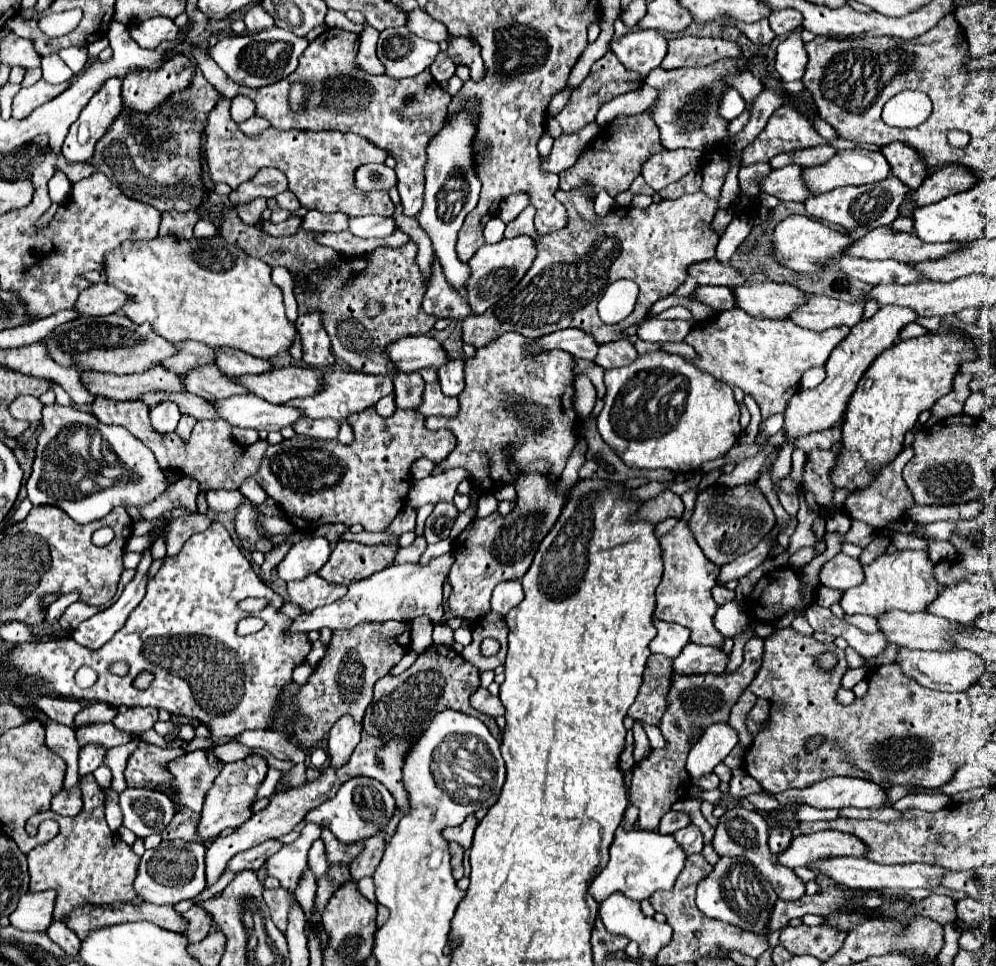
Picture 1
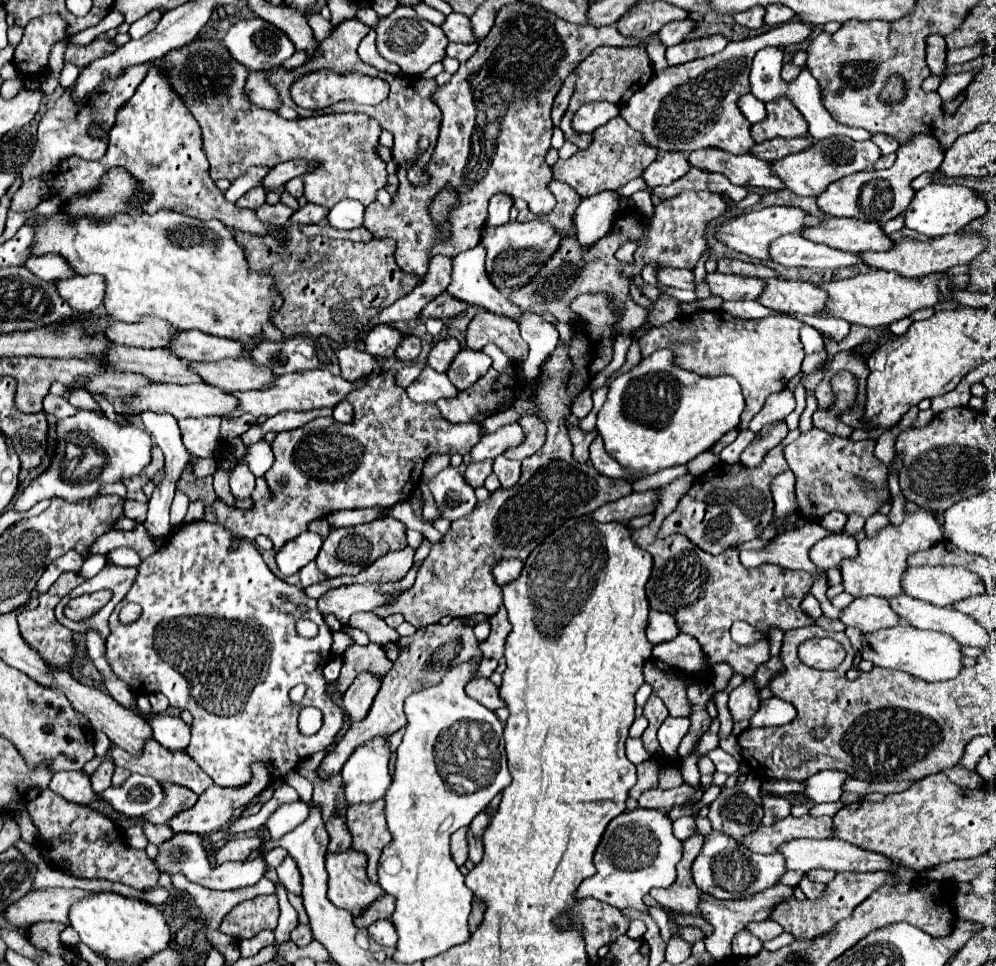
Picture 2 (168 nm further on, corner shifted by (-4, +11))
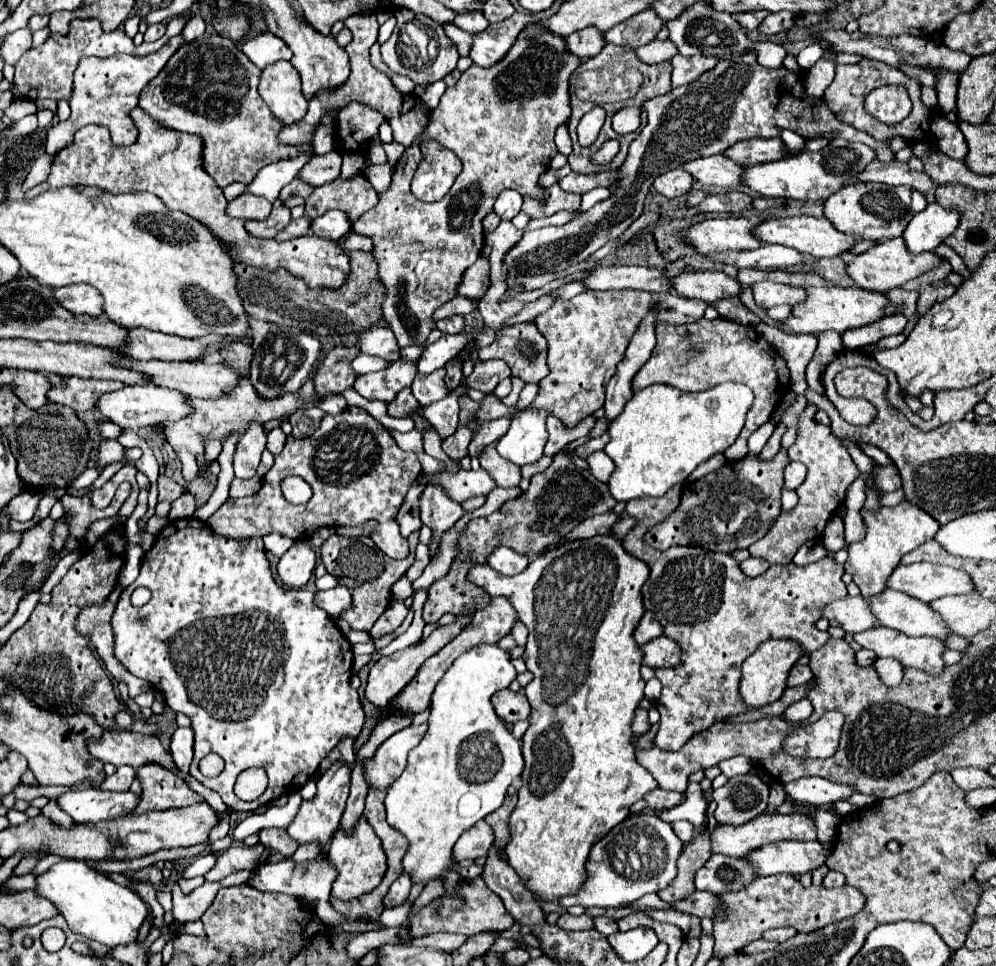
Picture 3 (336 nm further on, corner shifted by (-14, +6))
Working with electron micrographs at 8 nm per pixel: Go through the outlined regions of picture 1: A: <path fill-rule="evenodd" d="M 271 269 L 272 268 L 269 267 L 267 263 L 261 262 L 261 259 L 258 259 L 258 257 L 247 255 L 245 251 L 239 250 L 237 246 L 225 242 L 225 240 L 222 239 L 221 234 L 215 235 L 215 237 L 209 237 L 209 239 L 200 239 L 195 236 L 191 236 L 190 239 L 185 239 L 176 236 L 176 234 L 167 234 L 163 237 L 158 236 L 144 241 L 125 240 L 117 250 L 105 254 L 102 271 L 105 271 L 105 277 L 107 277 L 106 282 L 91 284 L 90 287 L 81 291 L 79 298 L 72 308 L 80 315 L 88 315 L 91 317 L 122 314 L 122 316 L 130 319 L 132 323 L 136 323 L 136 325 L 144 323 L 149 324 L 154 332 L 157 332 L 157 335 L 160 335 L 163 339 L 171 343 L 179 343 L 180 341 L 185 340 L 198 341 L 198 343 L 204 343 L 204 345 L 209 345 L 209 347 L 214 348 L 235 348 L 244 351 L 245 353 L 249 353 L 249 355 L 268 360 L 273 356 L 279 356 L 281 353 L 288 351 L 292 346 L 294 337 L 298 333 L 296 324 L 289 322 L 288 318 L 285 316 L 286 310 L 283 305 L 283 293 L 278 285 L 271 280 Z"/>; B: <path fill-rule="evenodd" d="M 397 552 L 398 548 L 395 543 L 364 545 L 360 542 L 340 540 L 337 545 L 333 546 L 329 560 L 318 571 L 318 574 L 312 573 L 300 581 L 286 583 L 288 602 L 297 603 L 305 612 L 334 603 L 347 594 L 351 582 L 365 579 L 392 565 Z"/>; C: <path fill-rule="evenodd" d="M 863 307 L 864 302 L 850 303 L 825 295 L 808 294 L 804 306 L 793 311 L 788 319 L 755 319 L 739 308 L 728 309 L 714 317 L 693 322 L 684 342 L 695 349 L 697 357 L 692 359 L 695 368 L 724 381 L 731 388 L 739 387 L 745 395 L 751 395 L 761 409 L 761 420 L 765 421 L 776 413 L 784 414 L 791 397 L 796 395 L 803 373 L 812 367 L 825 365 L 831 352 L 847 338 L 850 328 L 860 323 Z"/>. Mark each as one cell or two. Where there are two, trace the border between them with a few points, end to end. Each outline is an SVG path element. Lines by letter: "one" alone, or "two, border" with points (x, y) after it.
A: two, border (105, 282), (109, 282), (127, 296), (127, 300), (117, 311), (118, 313)
B: two, border (318, 574), (331, 584), (344, 584), (347, 586)
C: two, border (788, 318), (799, 326), (810, 330), (819, 331), (839, 325), (845, 325), (849, 328)

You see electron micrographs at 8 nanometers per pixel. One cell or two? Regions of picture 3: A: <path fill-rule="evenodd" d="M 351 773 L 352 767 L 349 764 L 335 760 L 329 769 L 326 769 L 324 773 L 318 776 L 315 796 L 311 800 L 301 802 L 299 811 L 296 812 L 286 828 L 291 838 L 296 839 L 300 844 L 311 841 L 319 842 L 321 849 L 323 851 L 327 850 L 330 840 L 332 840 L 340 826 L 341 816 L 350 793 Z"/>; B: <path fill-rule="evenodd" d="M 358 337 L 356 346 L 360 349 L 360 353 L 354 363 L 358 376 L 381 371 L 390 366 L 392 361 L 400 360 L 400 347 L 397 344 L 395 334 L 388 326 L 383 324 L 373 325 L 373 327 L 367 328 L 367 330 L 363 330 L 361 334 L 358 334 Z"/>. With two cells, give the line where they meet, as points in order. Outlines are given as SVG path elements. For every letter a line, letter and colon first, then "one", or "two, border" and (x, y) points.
A: one
B: two, border (360, 351), (376, 356), (391, 361)

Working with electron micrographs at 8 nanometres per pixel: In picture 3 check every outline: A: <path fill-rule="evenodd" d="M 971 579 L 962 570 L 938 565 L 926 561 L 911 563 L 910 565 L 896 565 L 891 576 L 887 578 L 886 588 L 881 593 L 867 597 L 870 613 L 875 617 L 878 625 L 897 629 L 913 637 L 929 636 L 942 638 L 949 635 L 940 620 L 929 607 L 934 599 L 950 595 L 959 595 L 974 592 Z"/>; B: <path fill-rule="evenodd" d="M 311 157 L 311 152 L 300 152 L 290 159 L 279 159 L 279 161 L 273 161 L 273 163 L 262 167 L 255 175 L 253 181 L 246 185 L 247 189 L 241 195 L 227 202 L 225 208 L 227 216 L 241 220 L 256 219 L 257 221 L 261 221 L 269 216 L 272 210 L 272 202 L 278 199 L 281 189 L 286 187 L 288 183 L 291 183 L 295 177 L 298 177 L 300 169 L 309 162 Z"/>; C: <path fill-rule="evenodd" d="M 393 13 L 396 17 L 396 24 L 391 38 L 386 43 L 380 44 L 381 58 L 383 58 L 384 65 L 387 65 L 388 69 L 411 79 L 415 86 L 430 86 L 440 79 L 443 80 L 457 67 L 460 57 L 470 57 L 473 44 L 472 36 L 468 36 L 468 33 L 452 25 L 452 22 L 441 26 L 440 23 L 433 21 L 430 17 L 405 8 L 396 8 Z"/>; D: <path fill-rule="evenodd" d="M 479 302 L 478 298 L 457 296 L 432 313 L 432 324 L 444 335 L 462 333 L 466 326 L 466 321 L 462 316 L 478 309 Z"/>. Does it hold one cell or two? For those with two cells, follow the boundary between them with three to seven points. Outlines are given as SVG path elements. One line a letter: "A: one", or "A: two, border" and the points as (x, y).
A: two, border (886, 588), (904, 592), (908, 596), (928, 604)
B: two, border (246, 189), (248, 192), (264, 196), (271, 202)
C: two, border (443, 26), (446, 36), (456, 47), (460, 56)
D: two, border (461, 316), (449, 316), (433, 325)

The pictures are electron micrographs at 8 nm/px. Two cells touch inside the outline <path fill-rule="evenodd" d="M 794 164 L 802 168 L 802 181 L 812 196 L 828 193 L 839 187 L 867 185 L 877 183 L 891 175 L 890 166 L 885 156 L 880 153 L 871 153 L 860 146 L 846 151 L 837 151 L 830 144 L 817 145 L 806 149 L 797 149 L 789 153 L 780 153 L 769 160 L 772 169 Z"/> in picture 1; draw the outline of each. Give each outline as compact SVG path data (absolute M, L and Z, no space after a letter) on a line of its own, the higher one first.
M830 144L817 145L806 149L797 149L789 153L780 153L769 160L768 165L772 169L785 167L789 164L797 165L801 168L813 167L826 163L833 155L837 154L837 149Z
M860 146L846 151L837 151L837 154L833 155L826 163L802 168L802 181L812 196L828 193L828 191L833 191L839 187L877 183L890 175L889 163L882 152L871 153Z

